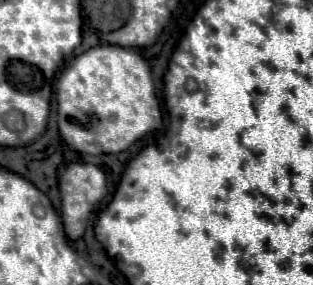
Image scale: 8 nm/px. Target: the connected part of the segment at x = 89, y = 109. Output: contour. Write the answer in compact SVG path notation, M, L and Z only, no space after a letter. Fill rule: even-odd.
M100 44L82 52L60 74L56 96L60 136L82 154L122 152L160 124L150 66L134 48Z

